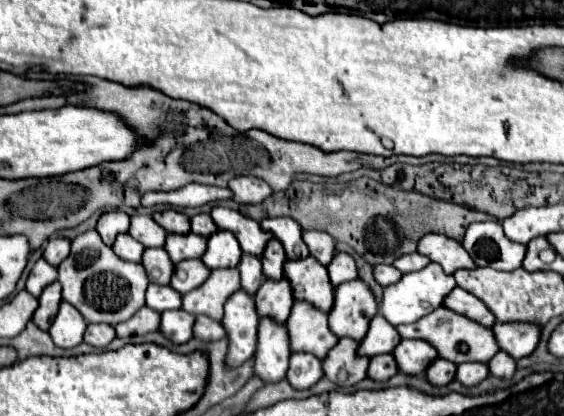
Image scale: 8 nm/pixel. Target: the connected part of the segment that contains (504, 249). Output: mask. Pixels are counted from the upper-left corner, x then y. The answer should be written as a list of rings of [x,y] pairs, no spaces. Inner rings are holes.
[[[500,221],[472,223],[462,239],[464,249],[470,253],[478,267],[492,267],[498,271],[514,271],[522,267],[526,245],[510,241]]]

